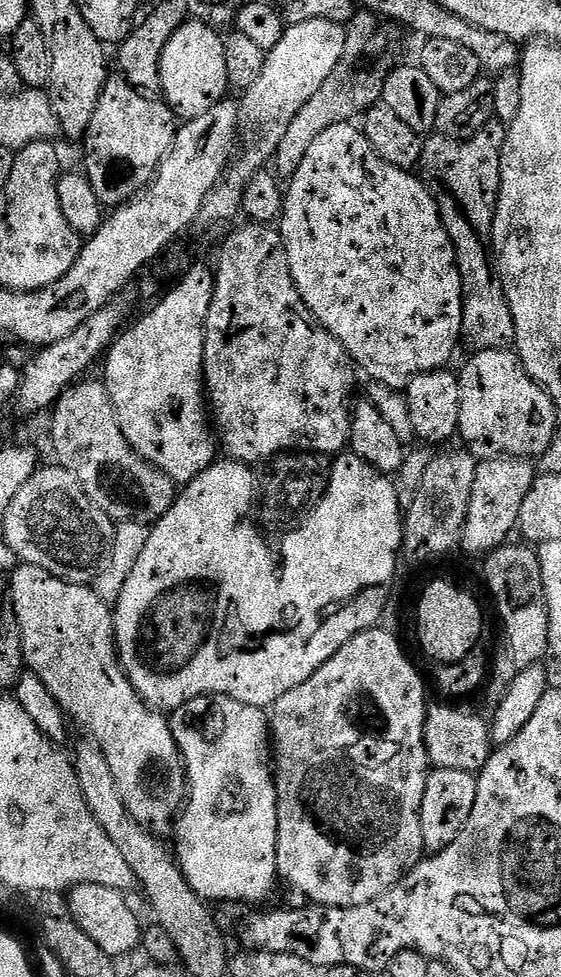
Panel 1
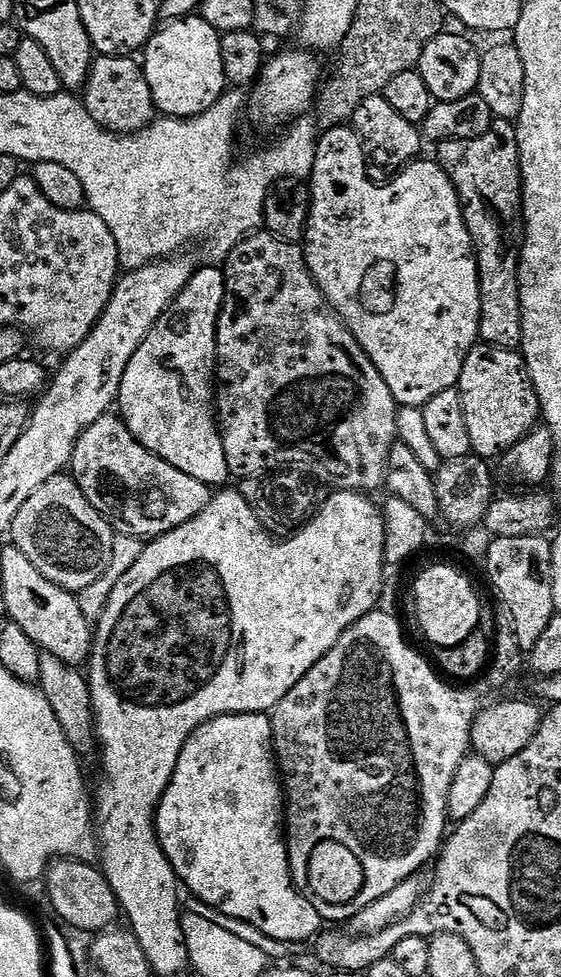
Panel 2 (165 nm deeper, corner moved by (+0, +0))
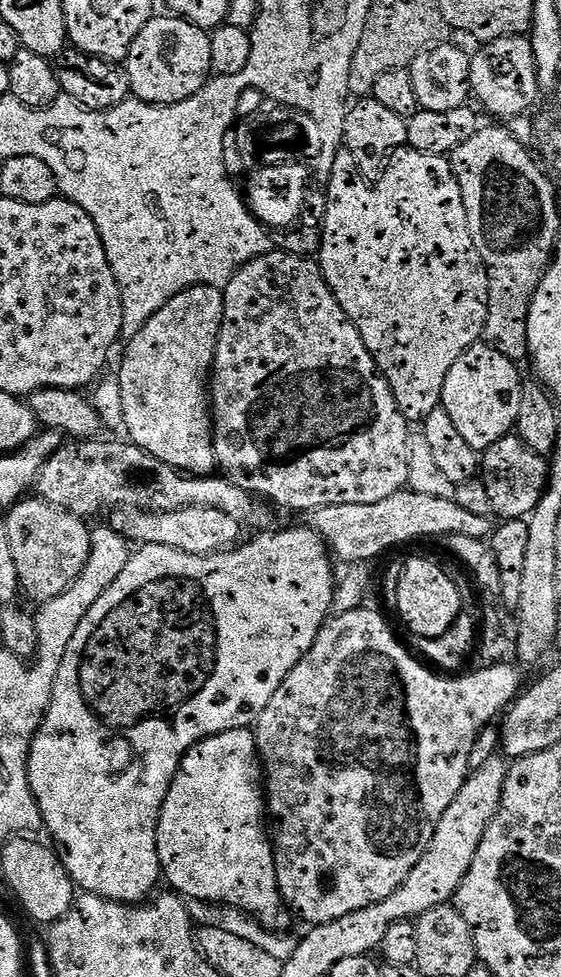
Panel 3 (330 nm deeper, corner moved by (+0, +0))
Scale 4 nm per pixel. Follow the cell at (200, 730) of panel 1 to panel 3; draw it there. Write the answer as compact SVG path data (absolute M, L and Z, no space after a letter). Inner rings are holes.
M235 728L220 732L194 745L185 754L164 805L160 807L156 837L160 871L173 893L188 900L229 904L247 912L264 928L281 934L289 931L293 917L289 905L282 902L276 877L276 853L266 827L266 784L255 731Z

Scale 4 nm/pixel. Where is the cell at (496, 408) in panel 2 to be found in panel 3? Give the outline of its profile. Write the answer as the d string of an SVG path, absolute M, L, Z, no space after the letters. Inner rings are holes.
M481 342L467 348L462 358L450 366L450 374L446 374L441 405L477 454L483 454L515 429L525 385L516 368L519 368L517 361L506 358L506 354L494 350L491 344Z

